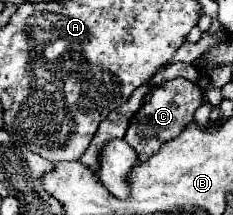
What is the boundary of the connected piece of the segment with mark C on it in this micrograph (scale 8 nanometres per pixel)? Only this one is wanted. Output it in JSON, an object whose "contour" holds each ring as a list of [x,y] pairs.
{"contour":[[[182,77],[172,79],[172,81],[166,81],[166,83],[154,87],[148,93],[142,109],[132,117],[124,141],[128,141],[128,145],[134,147],[134,151],[138,153],[138,159],[140,161],[146,161],[154,153],[158,153],[158,149],[166,141],[178,137],[184,131],[184,127],[188,123],[192,123],[194,111],[200,105],[202,105],[202,91],[194,83],[190,83],[190,81],[182,79]]]}

